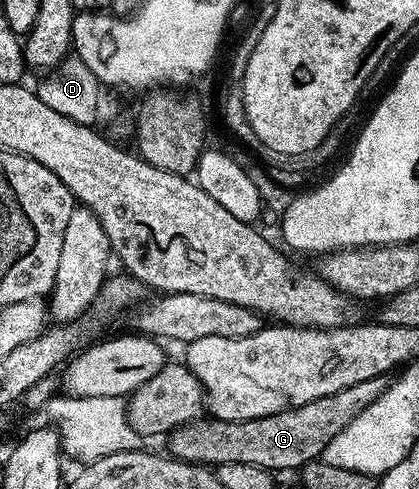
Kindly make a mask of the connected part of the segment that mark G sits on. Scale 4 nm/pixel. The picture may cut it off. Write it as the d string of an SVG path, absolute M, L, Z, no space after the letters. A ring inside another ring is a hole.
M387 375L369 377L369 381L357 381L357 385L349 385L349 389L337 389L337 393L329 393L329 397L309 401L300 407L286 407L281 413L273 413L269 417L257 417L249 421L225 421L214 417L200 417L171 432L170 458L178 459L180 463L210 465L212 468L228 463L229 465L257 465L269 473L298 472L305 464L320 458L325 445L329 445L329 441L333 441L333 437L337 437L337 433L341 433L345 425L349 425L361 413L365 413L365 409L369 409L369 405L373 405L373 401L377 401L377 397L385 393L388 382Z

